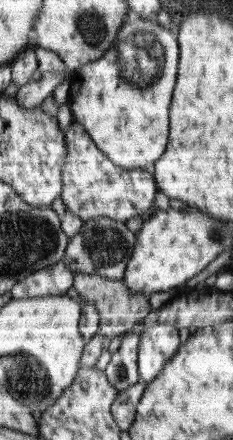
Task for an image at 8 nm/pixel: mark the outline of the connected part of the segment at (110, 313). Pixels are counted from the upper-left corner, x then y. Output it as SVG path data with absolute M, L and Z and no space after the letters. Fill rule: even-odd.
M73 274L73 286L78 291L80 300L93 303L99 313L99 331L106 339L112 339L120 333L128 332L136 323L150 316L150 301L142 292L133 292L124 280L111 280L99 275Z

